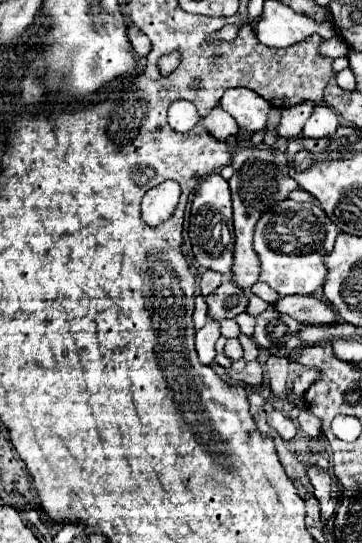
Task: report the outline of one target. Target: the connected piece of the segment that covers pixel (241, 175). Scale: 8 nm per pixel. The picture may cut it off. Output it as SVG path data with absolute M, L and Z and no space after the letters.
M236 137L226 139L230 151L232 151L232 167L234 175L230 177L230 191L232 191L232 207L234 207L234 237L236 237L236 249L234 249L234 277L232 281L238 283L242 289L250 289L258 277L260 277L260 259L252 247L254 227L262 213L270 211L276 203L282 203L290 197L292 191L298 189L298 183L288 175L288 157L284 151L268 147L242 147L238 145Z

